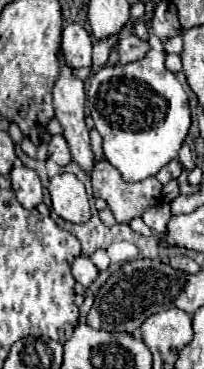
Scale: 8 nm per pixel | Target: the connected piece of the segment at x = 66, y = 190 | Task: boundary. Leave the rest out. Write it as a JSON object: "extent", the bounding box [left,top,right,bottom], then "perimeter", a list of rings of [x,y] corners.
{"extent":[48,173,90,223],"perimeter":[[[60,173],[50,179],[48,191],[52,195],[54,211],[72,223],[84,223],[90,219],[90,205],[84,183],[74,173]]]}

